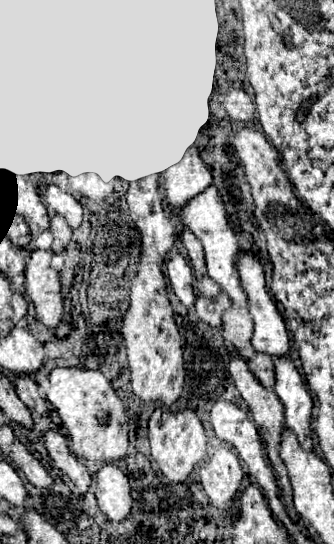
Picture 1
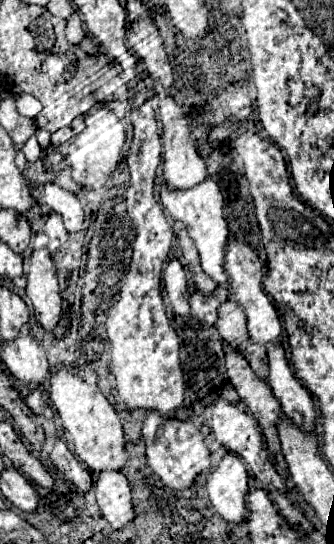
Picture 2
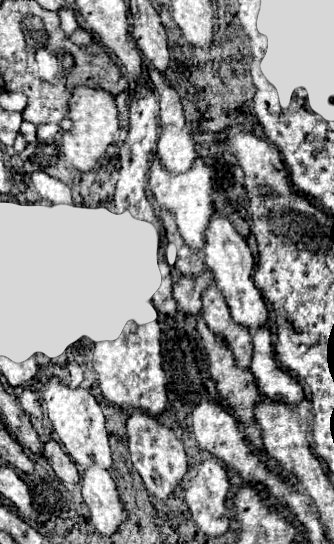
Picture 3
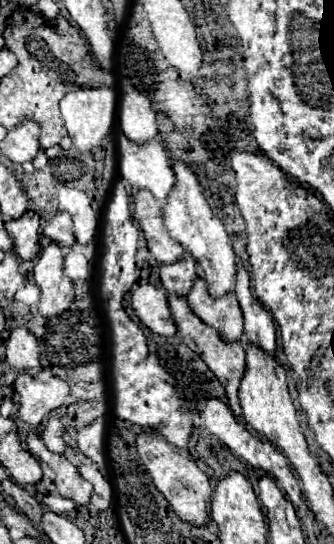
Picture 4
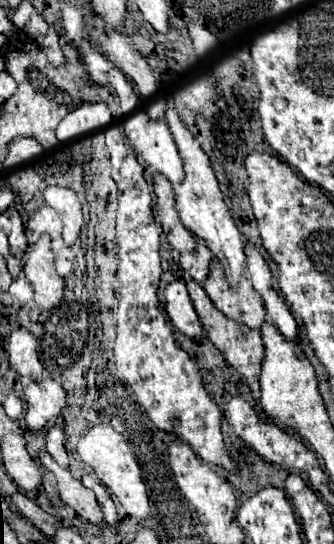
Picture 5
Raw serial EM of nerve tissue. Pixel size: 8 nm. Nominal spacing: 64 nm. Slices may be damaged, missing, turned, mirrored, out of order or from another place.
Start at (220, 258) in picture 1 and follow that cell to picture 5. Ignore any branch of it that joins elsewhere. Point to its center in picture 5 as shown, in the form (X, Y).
(153, 140)

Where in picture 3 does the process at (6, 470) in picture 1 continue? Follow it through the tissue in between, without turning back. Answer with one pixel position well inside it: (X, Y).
(5, 481)

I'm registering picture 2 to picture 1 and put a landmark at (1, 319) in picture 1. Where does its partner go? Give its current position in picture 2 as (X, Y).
(1, 320)

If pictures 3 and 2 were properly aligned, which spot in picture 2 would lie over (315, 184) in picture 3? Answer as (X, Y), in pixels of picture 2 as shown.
(320, 189)

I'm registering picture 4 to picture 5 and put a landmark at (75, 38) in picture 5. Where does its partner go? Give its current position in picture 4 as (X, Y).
(83, 19)

